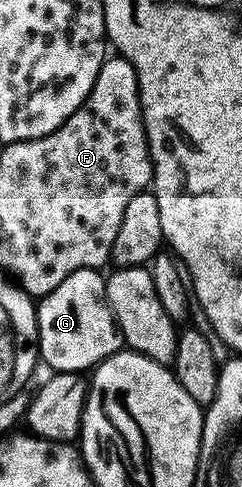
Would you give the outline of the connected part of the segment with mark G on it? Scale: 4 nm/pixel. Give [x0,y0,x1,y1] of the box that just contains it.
[36,267,122,373]

